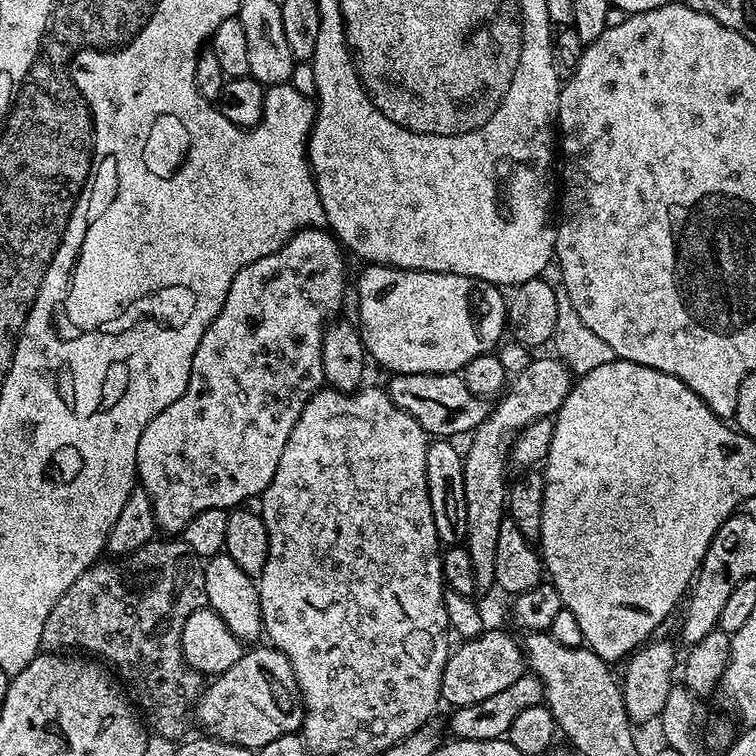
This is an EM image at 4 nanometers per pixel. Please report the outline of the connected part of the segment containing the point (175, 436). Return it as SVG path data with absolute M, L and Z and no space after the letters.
M307 228L303 232L297 232L276 252L258 258L258 262L243 268L234 278L234 282L230 286L230 294L226 294L226 302L222 306L218 318L214 318L214 322L208 327L206 334L202 334L202 342L194 354L188 389L182 394L182 398L178 398L178 402L166 406L166 410L162 410L162 414L158 414L151 420L146 426L146 430L142 430L142 438L138 438L138 454L136 455L138 480L148 497L152 499L152 512L156 516L156 523L161 533L183 533L186 525L195 516L202 514L202 510L211 508L231 510L243 505L247 501L244 500L247 496L259 497L268 489L268 484L274 478L274 470L278 470L282 450L286 450L290 430L294 430L294 426L313 392L319 392L325 383L324 363L322 362L322 346L326 327L324 315L327 314L331 304L339 302L340 295L344 292L344 260L340 257L340 252L342 253L341 245L329 231Z

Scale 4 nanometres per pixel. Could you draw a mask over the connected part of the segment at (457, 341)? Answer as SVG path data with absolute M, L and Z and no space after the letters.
M369 263L368 268L360 276L360 285L356 288L356 296L360 299L360 320L358 327L360 337L369 357L372 356L392 374L422 374L423 372L454 372L459 373L474 358L491 353L501 343L500 335L506 329L506 296L497 285L485 280L475 280L469 276L459 276L449 272L419 272L417 268L394 268L391 264Z

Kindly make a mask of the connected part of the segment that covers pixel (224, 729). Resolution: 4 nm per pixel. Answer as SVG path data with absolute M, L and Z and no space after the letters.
M268 646L256 647L253 652L245 651L240 660L230 666L230 670L219 673L209 683L213 684L209 688L207 685L199 693L194 704L194 712L196 708L196 716L208 727L207 735L211 739L253 750L266 746L266 742L274 742L274 738L279 736L299 733L304 722L304 702L300 698L300 687L296 684L294 670L288 672L290 662L284 664L285 660L280 660L282 653L279 656L268 656Z

